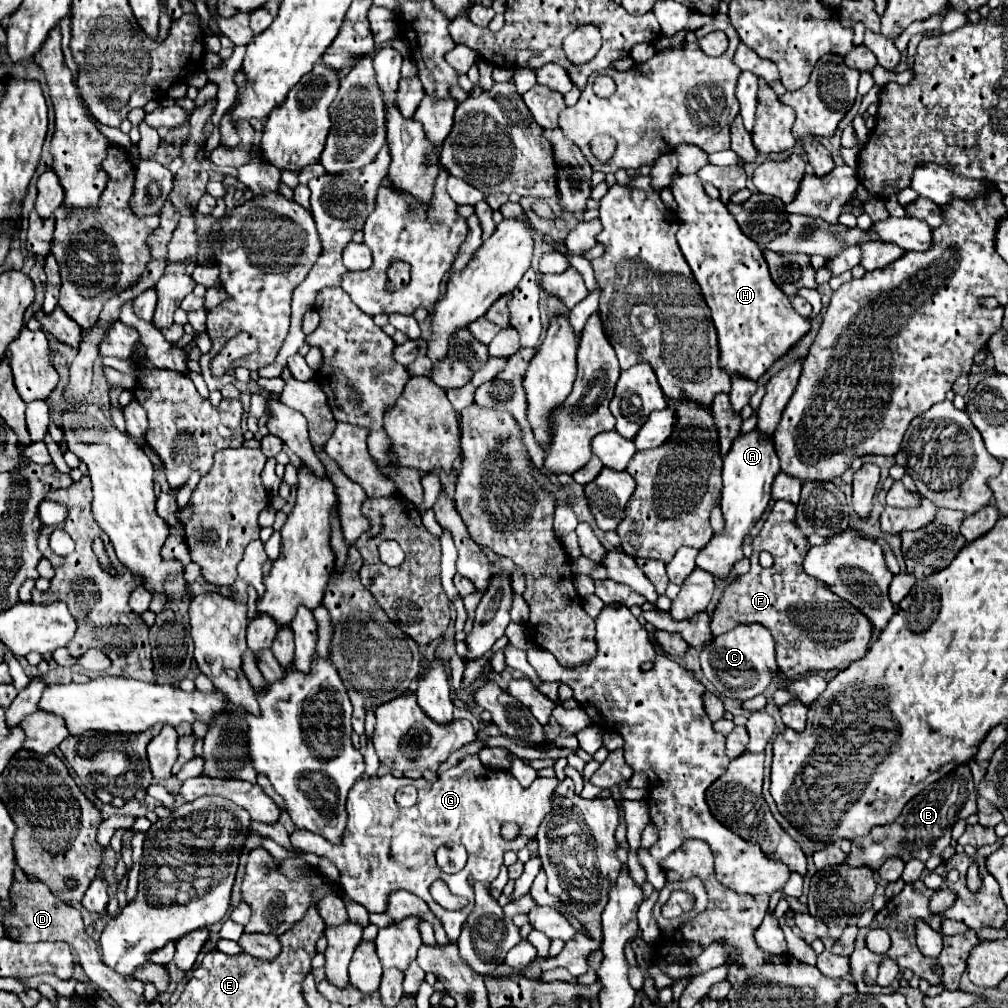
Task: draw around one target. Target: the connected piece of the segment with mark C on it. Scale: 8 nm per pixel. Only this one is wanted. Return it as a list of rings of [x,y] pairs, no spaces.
[[[760,624],[738,626],[734,632],[726,632],[726,636],[714,638],[712,644],[702,650],[700,662],[704,678],[710,682],[712,690],[720,696],[740,702],[762,694],[772,682],[772,674],[778,672],[774,638],[770,636],[770,630],[760,628]]]

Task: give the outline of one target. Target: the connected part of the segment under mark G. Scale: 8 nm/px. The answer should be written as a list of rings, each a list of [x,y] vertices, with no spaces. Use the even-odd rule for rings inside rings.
[[[466,756],[458,766],[442,772],[438,776],[436,782],[428,782],[424,778],[420,780],[408,780],[408,778],[396,778],[392,774],[386,774],[382,778],[376,780],[358,780],[354,784],[354,788],[350,790],[348,796],[348,828],[346,828],[346,840],[342,840],[340,846],[334,844],[326,844],[326,840],[322,840],[322,836],[312,834],[312,832],[298,832],[294,830],[290,836],[290,842],[296,850],[302,852],[314,852],[318,856],[324,856],[328,860],[332,860],[336,864],[336,868],[340,870],[340,886],[344,890],[344,896],[352,902],[362,904],[368,912],[386,912],[388,906],[388,896],[396,890],[406,890],[412,892],[416,896],[420,896],[428,908],[442,920],[446,934],[450,938],[450,942],[456,942],[462,930],[462,924],[466,922],[468,914],[474,908],[474,892],[472,892],[472,880],[480,880],[480,882],[492,882],[502,866],[502,856],[504,852],[518,852],[522,850],[538,832],[538,826],[542,824],[544,816],[548,812],[552,812],[554,808],[554,790],[558,786],[558,778],[536,778],[534,784],[530,788],[522,788],[518,784],[518,780],[508,772],[508,770],[496,770],[496,768],[488,768],[480,762],[478,756]],[[404,784],[412,784],[418,790],[418,802],[412,808],[402,808],[396,804],[394,794],[400,786]],[[504,820],[512,820],[518,822],[522,832],[516,840],[508,842],[500,836],[500,826]],[[446,842],[460,842],[466,846],[468,850],[468,862],[466,866],[456,872],[456,874],[446,874],[436,866],[436,850],[440,846],[444,846]],[[434,880],[444,880],[450,890],[462,898],[468,900],[468,904],[462,910],[444,910],[442,906],[438,906],[432,896],[430,896],[430,884]]]

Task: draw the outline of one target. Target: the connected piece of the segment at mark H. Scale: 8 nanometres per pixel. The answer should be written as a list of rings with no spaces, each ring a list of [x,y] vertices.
[[[678,174],[670,182],[670,192],[678,202],[678,244],[680,250],[692,268],[696,282],[702,288],[704,300],[712,312],[712,322],[718,332],[718,352],[720,352],[720,368],[728,376],[742,376],[748,380],[758,380],[778,358],[782,358],[794,344],[798,344],[810,332],[810,318],[802,318],[794,308],[790,298],[772,282],[768,264],[760,246],[742,234],[738,222],[728,212],[728,208],[720,200],[712,200],[696,174]]]

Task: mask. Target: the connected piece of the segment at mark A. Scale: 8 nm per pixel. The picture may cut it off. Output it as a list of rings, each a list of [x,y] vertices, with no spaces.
[[[756,430],[738,436],[734,440],[728,456],[724,458],[722,466],[722,516],[724,516],[724,530],[714,534],[714,538],[706,544],[706,548],[700,550],[696,558],[696,566],[710,572],[718,580],[726,580],[732,572],[734,564],[744,558],[742,554],[742,542],[754,528],[754,524],[762,518],[762,514],[768,508],[770,502],[770,486],[780,472],[778,468],[778,456],[774,452],[774,444],[770,438],[760,436]]]

